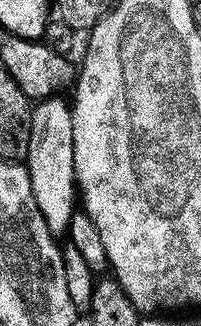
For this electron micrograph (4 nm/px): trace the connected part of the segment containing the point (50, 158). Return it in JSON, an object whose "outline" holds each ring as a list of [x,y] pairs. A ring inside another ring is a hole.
{"outline":[[[59,95],[45,97],[32,108],[29,151],[25,162],[37,207],[41,207],[49,231],[56,235],[66,234],[71,216],[77,212],[73,119],[70,104],[63,99]]]}

